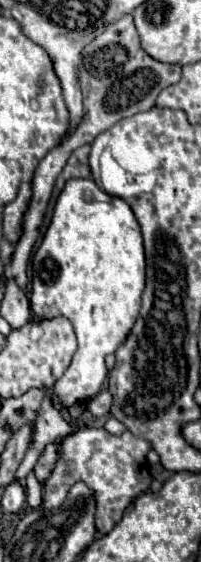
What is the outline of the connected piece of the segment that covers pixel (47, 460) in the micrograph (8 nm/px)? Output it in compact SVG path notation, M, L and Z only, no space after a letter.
M55 442L47 444L45 450L41 452L37 464L35 464L35 470L33 470L41 486L49 480L49 476L51 476L51 472L53 472L59 458L61 458L61 444L55 444Z

